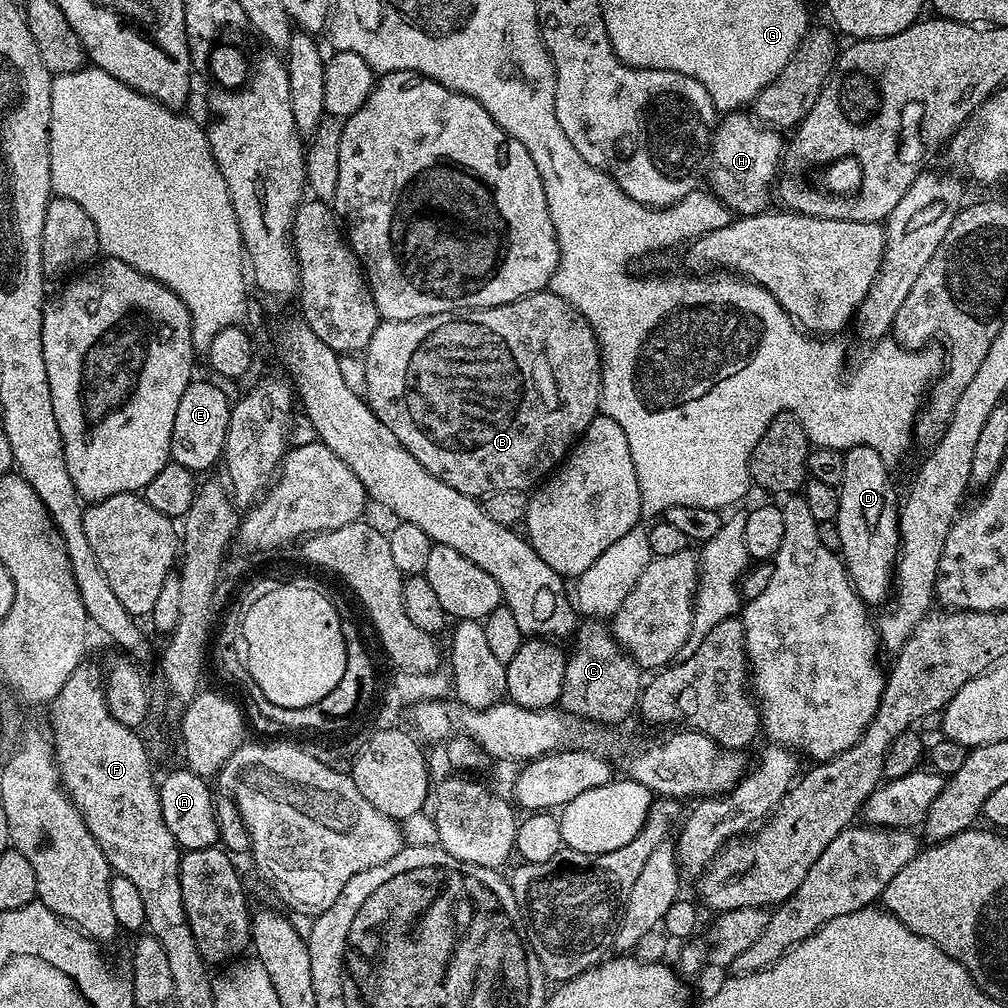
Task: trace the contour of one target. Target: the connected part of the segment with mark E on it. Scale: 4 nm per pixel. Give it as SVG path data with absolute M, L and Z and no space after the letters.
M193 379L186 386L186 394L178 402L178 410L174 414L174 430L172 431L171 463L186 466L194 474L201 474L207 468L217 467L224 455L224 443L228 433L228 423L232 413L232 404L228 396L216 384L208 380Z

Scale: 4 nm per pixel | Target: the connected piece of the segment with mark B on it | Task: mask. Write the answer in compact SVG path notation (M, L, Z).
M550 290L535 292L502 306L474 308L463 314L423 316L417 320L385 320L374 330L374 338L370 338L362 357L366 368L364 396L372 413L386 422L390 430L394 430L394 438L398 438L410 454L420 457L420 465L434 474L434 478L473 498L483 498L491 492L502 490L527 493L535 489L563 461L586 426L590 426L600 412L600 347L594 330L581 312Z

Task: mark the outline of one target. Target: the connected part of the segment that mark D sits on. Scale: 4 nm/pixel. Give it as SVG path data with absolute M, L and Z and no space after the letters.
M854 446L844 452L844 477L838 489L840 497L835 518L841 539L839 555L853 588L868 606L889 599L900 550L900 504L888 468L878 450L870 450L870 446Z

